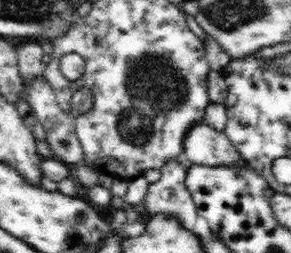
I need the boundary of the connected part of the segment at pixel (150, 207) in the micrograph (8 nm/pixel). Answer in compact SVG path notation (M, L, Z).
M169 160L169 163L162 167L162 177L155 183L148 186L146 197L143 199L144 212L152 217L152 213L174 214L175 217L182 221L184 229L193 230L198 219L196 212L196 204L192 199L192 194L188 191L188 186L185 184L187 177L186 163L181 163L179 160Z

